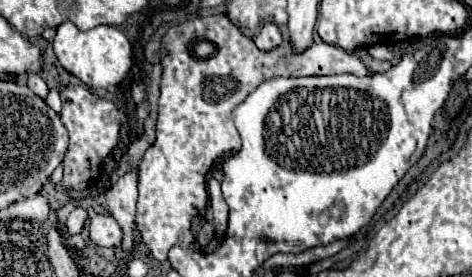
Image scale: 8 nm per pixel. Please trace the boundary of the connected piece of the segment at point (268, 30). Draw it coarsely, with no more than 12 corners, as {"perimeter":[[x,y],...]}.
{"perimeter":[[264,23],[254,43],[270,51],[282,43],[276,23]]}

